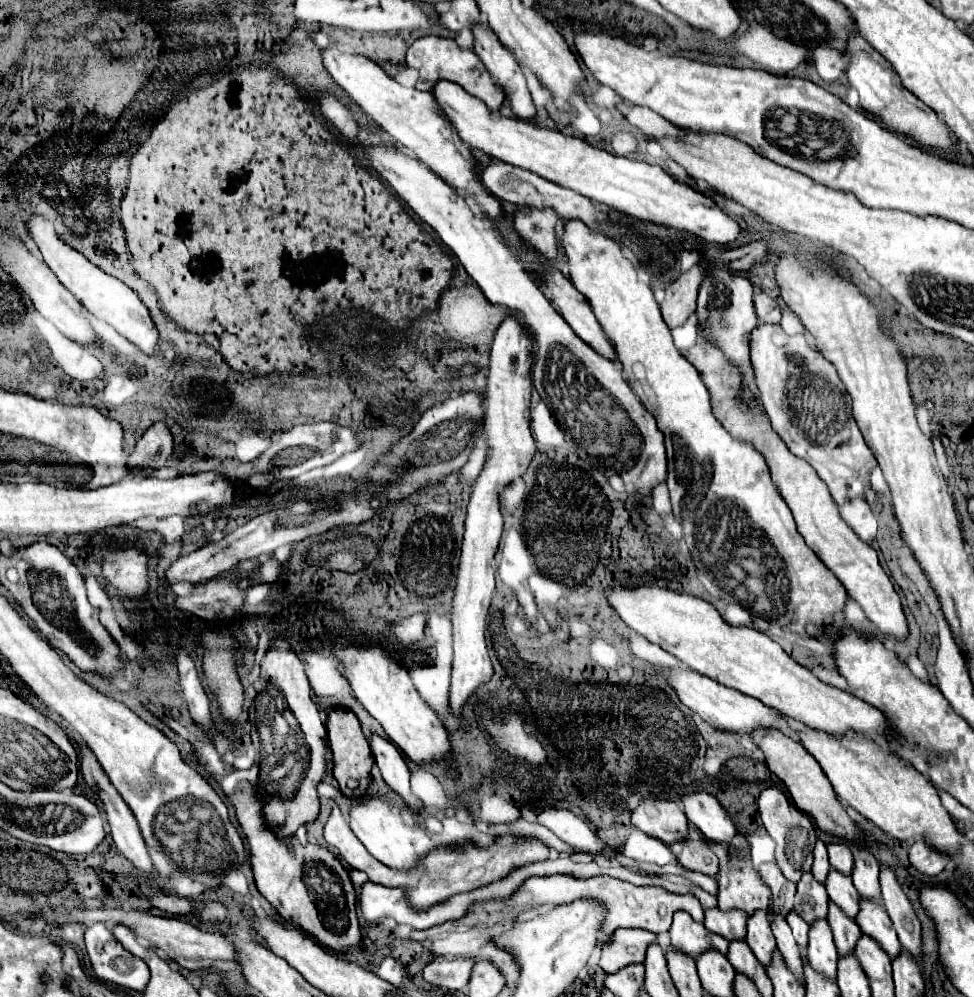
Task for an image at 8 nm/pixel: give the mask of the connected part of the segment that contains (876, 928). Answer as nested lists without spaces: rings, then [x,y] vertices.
[[[861,898],[855,922],[861,928],[861,932],[873,936],[881,944],[881,948],[885,948],[885,952],[889,952],[891,958],[897,956],[897,952],[901,952],[901,944],[897,940],[895,928],[889,920],[889,914],[885,912],[885,908],[881,904],[877,904],[869,898]]]

